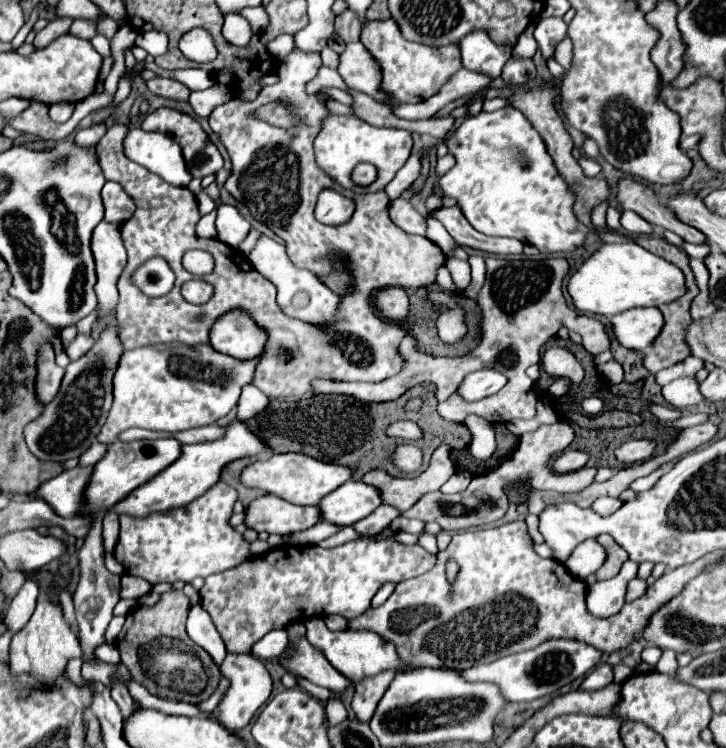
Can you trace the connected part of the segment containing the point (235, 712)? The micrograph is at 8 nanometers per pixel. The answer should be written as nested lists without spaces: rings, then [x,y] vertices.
[[[226,654],[220,672],[222,672],[222,676],[230,678],[230,688],[226,690],[226,696],[220,702],[220,706],[214,710],[212,718],[216,718],[220,724],[224,724],[230,732],[236,732],[238,728],[244,728],[252,720],[256,710],[270,698],[272,678],[270,678],[266,666],[252,654]]]

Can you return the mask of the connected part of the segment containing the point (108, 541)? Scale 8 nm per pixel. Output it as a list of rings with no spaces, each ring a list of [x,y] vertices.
[[[106,512],[106,516],[104,516],[104,548],[106,548],[106,552],[114,550],[116,538],[118,538],[118,516],[116,516],[116,512]]]

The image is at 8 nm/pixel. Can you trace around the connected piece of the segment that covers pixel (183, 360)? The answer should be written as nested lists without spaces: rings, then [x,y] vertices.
[[[164,344],[160,346],[144,346],[138,350],[126,350],[122,354],[122,360],[116,368],[116,380],[114,380],[114,404],[108,414],[106,424],[100,430],[98,440],[112,444],[120,432],[128,428],[144,428],[152,432],[180,432],[188,428],[198,428],[206,424],[214,424],[216,420],[224,418],[238,402],[240,392],[244,384],[250,384],[254,378],[254,370],[258,366],[262,356],[250,358],[250,360],[236,360],[232,356],[216,352],[210,344]]]

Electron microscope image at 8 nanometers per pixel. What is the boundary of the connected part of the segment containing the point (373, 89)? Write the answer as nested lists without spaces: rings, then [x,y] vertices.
[[[348,44],[346,50],[340,54],[338,74],[344,78],[348,88],[360,90],[370,94],[374,100],[386,104],[386,94],[378,90],[378,84],[382,80],[378,62],[366,52],[366,48],[360,44]]]

